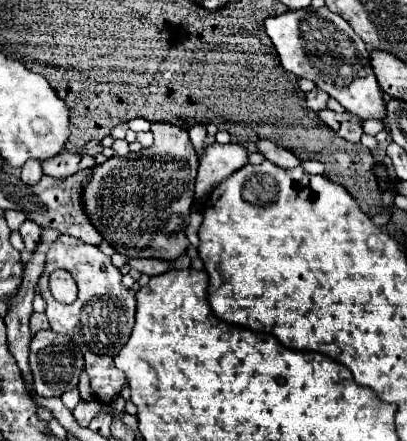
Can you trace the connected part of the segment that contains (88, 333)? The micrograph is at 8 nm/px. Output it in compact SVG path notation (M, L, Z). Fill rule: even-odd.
M59 235L55 243L51 243L47 251L47 261L43 275L39 279L41 295L47 303L45 315L49 317L51 329L57 335L67 335L73 339L75 347L83 351L85 359L85 371L89 373L91 379L91 389L95 397L109 405L123 389L125 385L125 375L113 365L113 357L121 351L123 343L127 343L133 323L135 323L135 293L121 283L121 271L111 263L111 257L107 257L97 245L83 243L81 239L69 237L69 235ZM57 267L65 267L71 271L73 279L77 281L79 287L79 297L71 305L63 305L55 301L55 297L49 291L49 273L55 271Z

